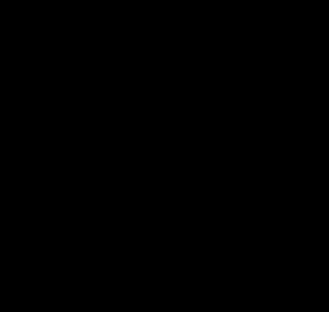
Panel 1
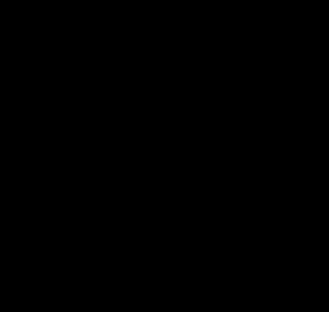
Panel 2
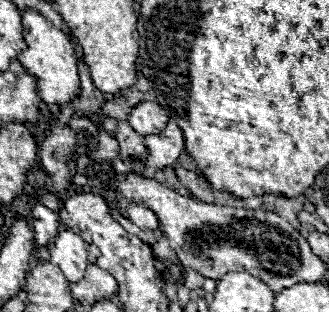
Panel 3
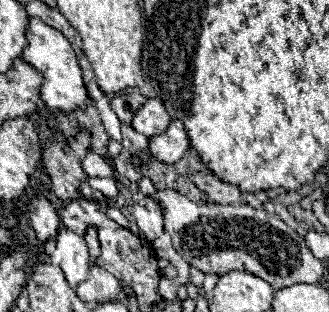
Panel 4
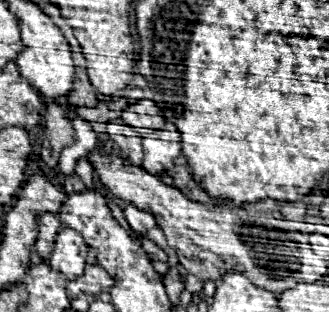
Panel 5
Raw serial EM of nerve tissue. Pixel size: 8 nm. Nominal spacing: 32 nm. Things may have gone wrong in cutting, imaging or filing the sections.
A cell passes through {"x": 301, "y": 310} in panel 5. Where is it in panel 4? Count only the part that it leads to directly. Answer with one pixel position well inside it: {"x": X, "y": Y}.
{"x": 301, "y": 308}

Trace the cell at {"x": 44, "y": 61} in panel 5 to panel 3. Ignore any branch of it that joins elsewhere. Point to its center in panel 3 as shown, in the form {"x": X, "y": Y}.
{"x": 49, "y": 56}

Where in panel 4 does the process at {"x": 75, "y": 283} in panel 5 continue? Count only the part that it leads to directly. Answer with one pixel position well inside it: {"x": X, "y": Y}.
{"x": 101, "y": 286}

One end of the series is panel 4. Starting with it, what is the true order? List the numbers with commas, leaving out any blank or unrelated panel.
4, 3, 5

